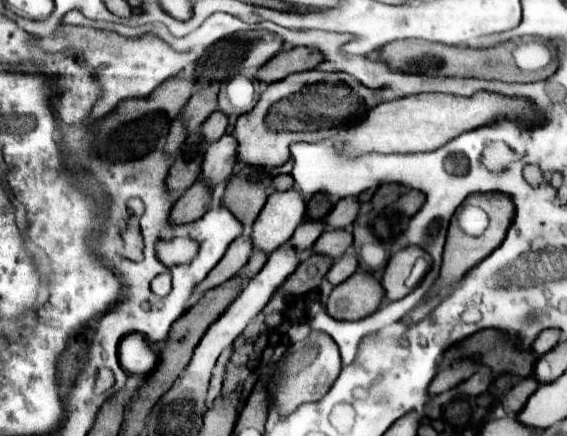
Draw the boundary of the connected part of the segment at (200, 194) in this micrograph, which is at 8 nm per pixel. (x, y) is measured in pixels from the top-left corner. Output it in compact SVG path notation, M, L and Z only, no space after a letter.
M199 179L177 199L171 217L175 223L189 223L203 217L209 205L211 205L211 189L207 187L207 183Z

